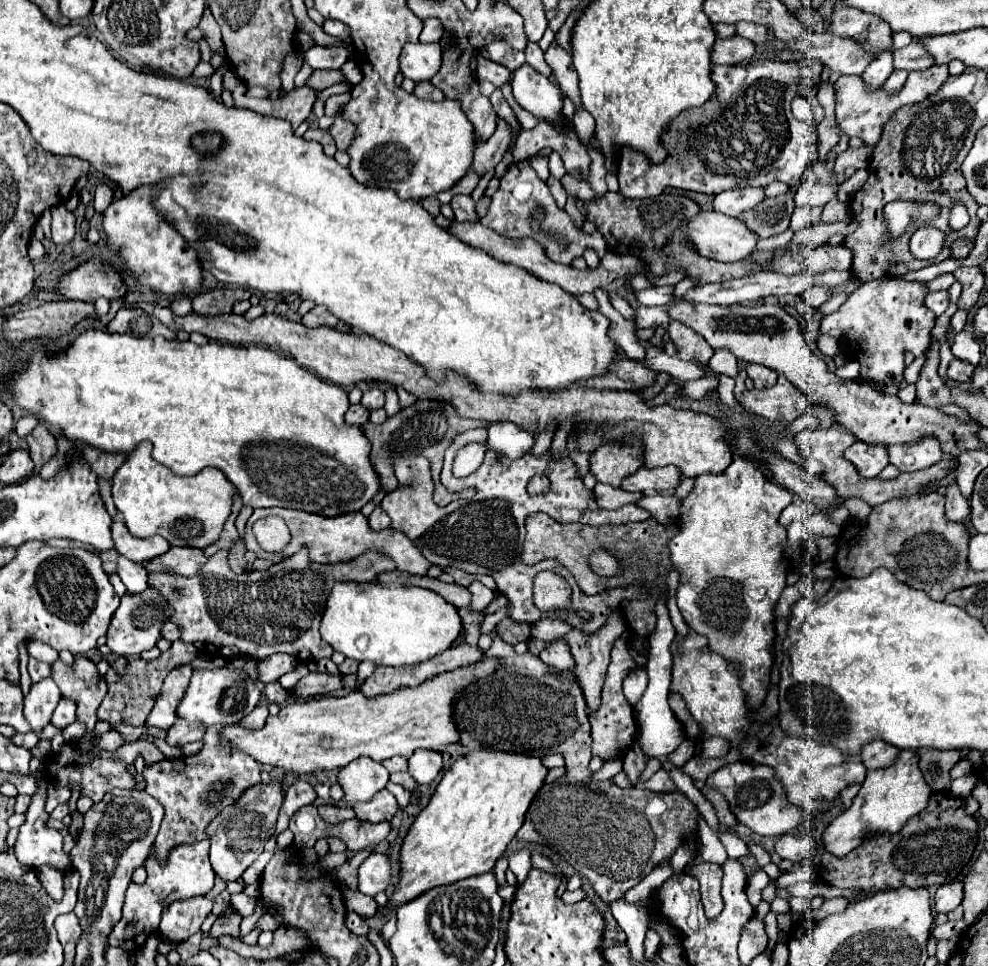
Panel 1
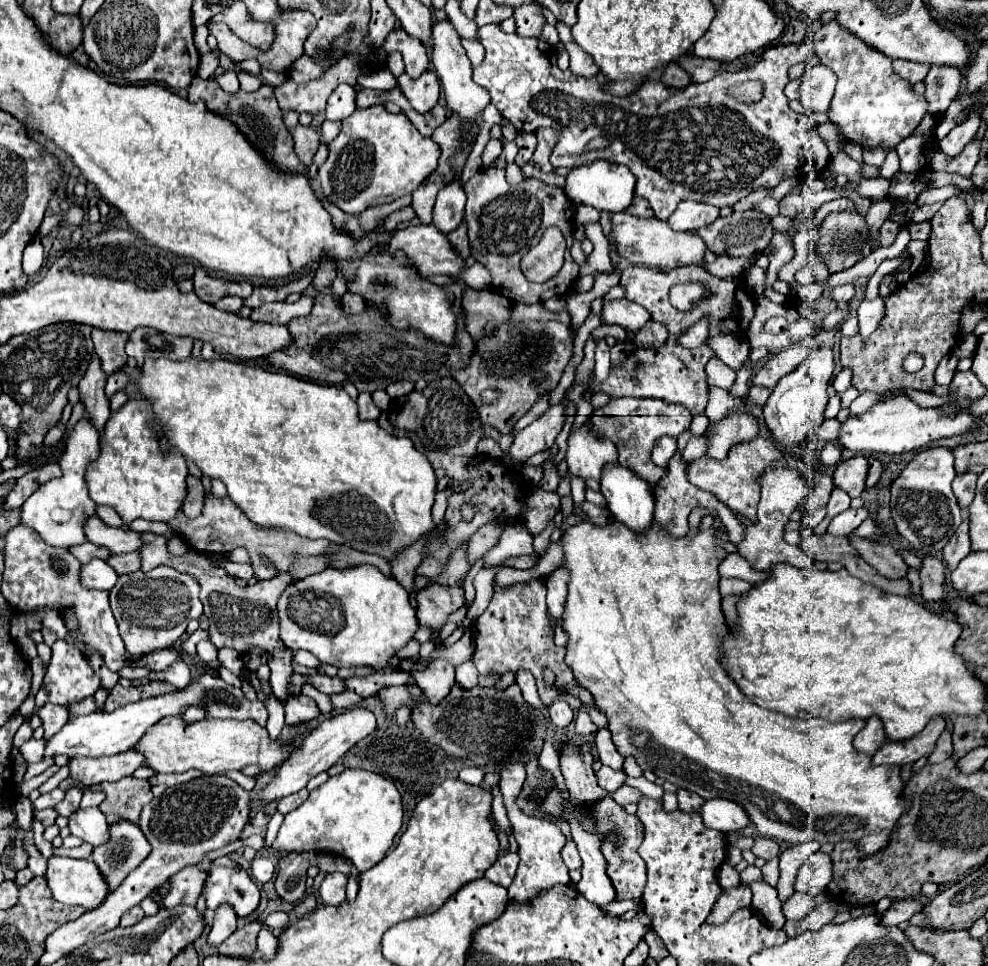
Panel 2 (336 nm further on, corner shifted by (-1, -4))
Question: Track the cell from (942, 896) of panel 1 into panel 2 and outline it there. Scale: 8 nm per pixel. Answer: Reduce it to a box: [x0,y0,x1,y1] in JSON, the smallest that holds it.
[880,899,922,927]

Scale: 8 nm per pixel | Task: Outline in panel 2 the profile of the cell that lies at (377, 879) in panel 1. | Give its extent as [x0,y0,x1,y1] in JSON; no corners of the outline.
[318,873,346,905]

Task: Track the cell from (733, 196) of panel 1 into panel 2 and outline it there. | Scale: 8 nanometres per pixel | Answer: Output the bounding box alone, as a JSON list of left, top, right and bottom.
[668,201,718,231]

